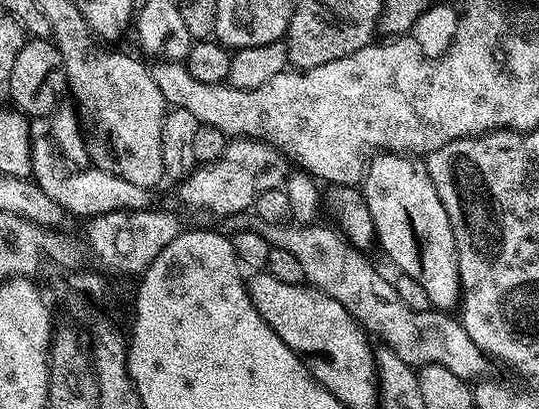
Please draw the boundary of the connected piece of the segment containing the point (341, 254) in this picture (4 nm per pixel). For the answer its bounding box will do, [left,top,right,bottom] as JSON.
[224,212,483,380]

